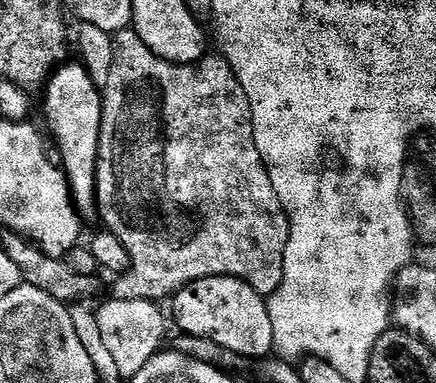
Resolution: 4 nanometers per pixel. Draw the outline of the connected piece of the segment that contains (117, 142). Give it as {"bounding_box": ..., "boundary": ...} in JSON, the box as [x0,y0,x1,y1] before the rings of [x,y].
{"bounding_box":[96,28,288,300],"boundary":[[[129,28],[126,30],[117,30],[114,35],[116,51],[114,52],[114,64],[110,68],[110,80],[102,87],[102,124],[100,125],[100,143],[98,144],[98,164],[96,165],[96,205],[98,207],[99,217],[104,217],[107,233],[118,236],[118,240],[122,240],[122,248],[126,248],[126,252],[132,261],[130,272],[119,275],[116,287],[110,292],[112,298],[118,300],[165,300],[171,299],[184,286],[189,286],[191,282],[197,282],[203,278],[213,278],[214,276],[226,276],[227,278],[237,278],[246,284],[250,284],[250,288],[254,288],[254,292],[262,295],[269,295],[275,292],[282,284],[282,276],[284,275],[284,257],[286,256],[286,244],[288,243],[288,217],[282,208],[282,200],[278,200],[278,192],[274,192],[274,184],[268,175],[268,167],[265,166],[262,156],[258,152],[258,144],[254,140],[254,120],[250,112],[250,100],[246,96],[246,92],[242,88],[242,84],[238,84],[238,76],[234,76],[234,72],[230,68],[230,64],[223,56],[205,56],[199,62],[186,62],[177,64],[175,62],[167,62],[159,58],[154,52],[150,52],[150,48],[146,48],[146,44],[142,44],[142,40],[136,34],[136,31]]]}

